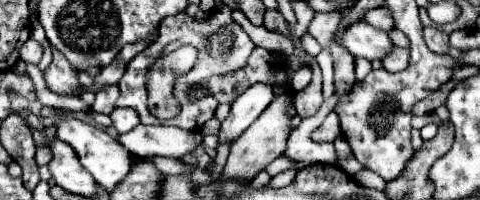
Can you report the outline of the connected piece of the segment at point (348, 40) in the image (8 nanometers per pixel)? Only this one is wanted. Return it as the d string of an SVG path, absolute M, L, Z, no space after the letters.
M365 21L355 23L353 27L345 29L339 35L339 41L355 57L363 57L367 61L383 61L389 55L391 47L393 47L387 31L375 29L369 23L365 23Z

